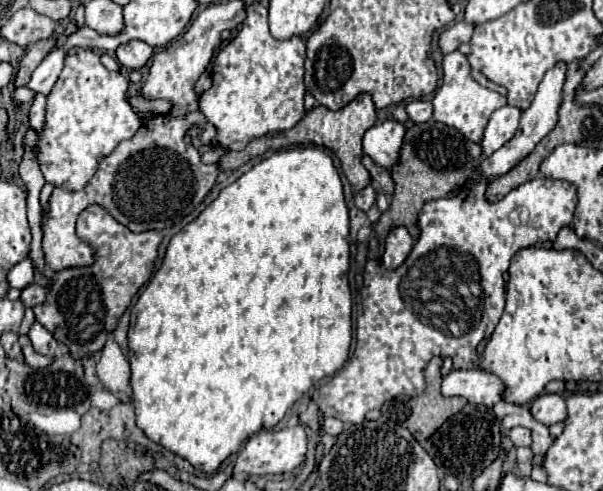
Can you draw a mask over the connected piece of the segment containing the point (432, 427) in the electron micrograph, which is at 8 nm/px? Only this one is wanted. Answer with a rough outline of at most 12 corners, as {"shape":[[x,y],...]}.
{"shape":[[441,356],[425,370],[427,390],[411,400],[407,428],[423,444],[465,398],[441,394]]}

